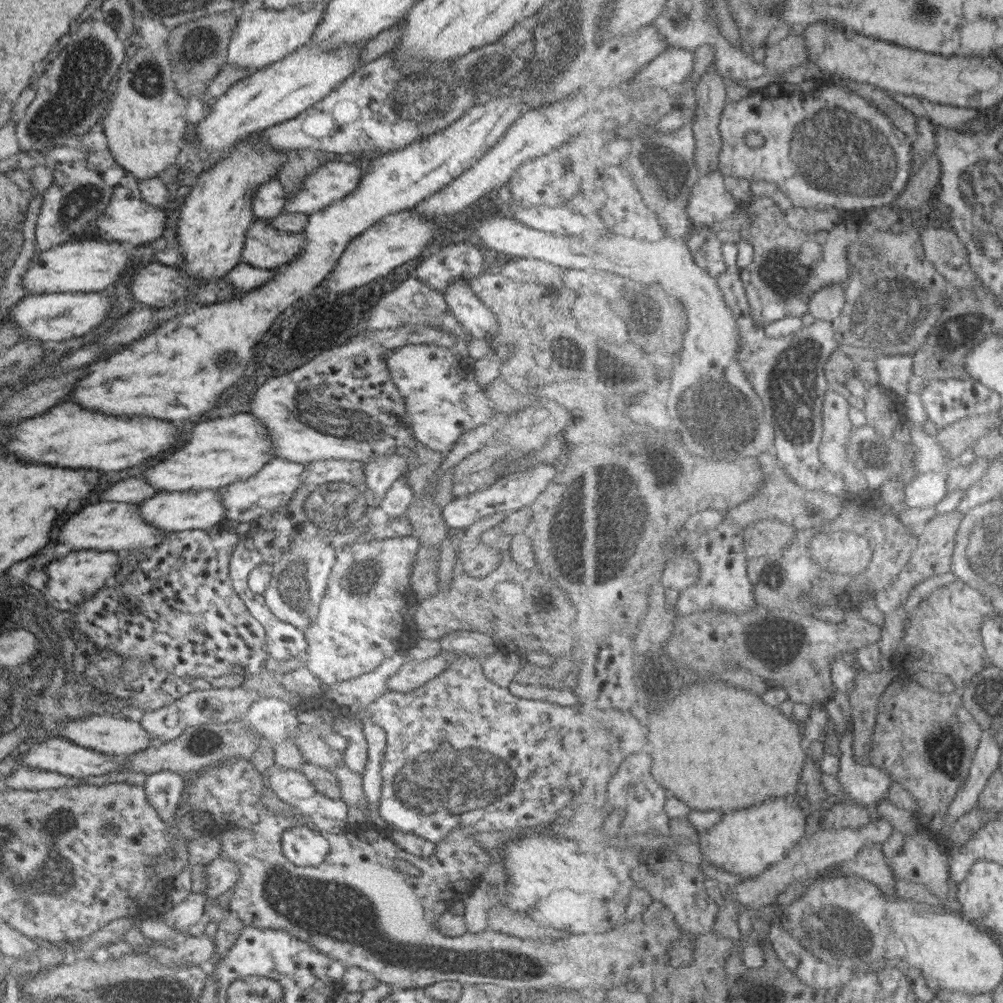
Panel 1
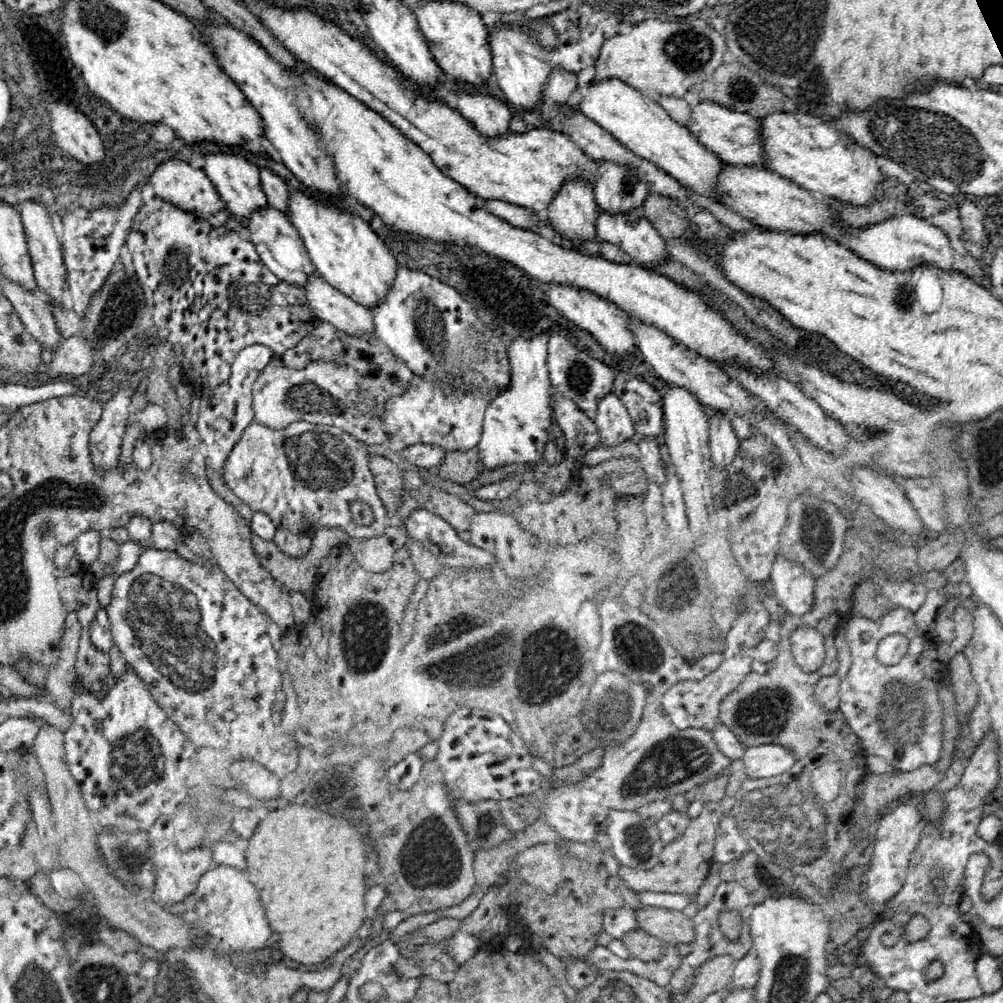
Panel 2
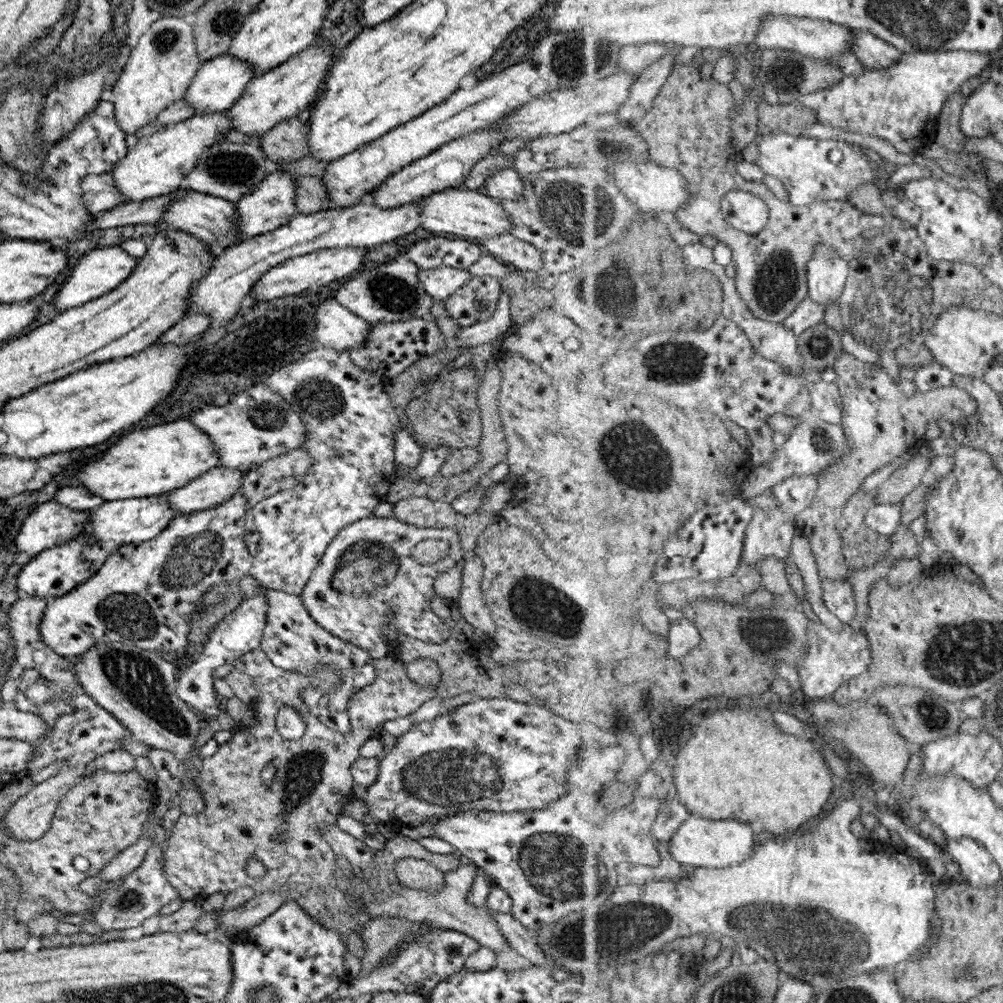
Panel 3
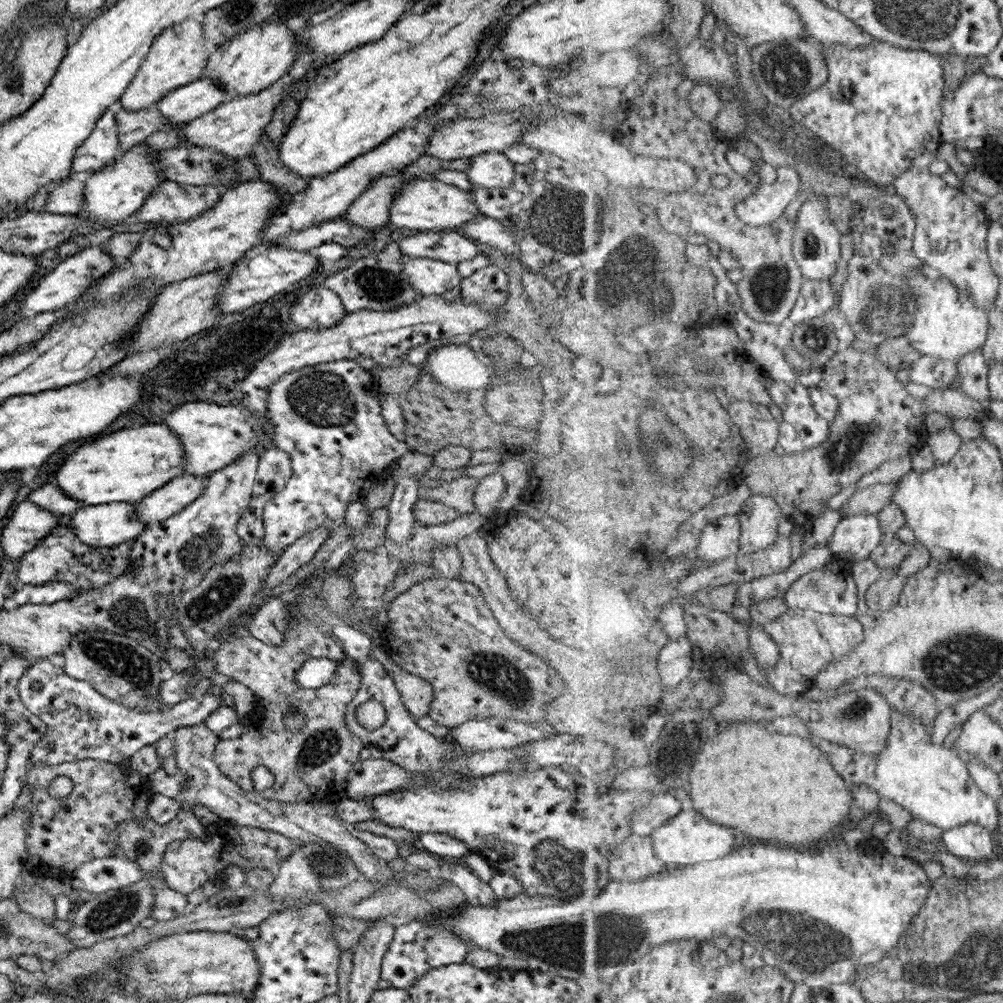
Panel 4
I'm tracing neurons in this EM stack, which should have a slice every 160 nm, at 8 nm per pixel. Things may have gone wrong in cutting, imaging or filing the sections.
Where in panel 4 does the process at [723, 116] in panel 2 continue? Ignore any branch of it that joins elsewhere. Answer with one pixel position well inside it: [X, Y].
[186, 103]

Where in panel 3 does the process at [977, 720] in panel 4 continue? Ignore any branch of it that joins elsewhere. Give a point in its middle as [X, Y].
[979, 758]

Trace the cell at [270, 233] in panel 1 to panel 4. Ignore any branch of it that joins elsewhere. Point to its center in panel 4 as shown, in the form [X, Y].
[171, 203]

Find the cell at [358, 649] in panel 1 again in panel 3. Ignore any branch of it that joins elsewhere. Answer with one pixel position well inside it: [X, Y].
[367, 569]

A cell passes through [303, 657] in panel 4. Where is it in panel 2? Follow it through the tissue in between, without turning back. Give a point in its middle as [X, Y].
[17, 597]

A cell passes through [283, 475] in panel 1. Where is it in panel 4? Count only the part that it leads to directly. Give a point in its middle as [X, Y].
[165, 502]

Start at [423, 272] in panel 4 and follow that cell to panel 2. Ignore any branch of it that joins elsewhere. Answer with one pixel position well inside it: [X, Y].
[615, 426]

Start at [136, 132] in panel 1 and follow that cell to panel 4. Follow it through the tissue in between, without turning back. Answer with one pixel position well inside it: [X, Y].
[176, 57]

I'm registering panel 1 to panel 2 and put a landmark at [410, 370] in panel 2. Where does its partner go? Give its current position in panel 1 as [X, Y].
[321, 451]

